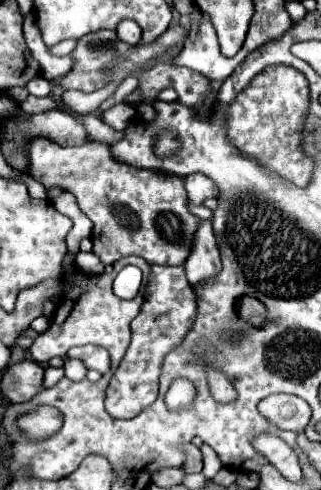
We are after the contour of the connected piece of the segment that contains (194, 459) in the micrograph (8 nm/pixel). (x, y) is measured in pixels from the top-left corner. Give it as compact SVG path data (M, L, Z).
M191 443L187 445L187 461L183 467L187 473L199 473L203 469L203 461L201 461L201 451Z

